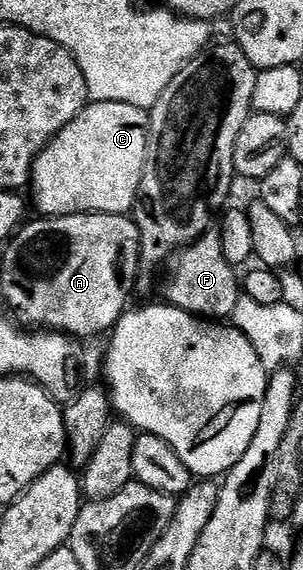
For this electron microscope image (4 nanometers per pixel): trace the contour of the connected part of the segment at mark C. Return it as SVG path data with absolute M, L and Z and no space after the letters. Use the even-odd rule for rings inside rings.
M117 101L88 102L87 106L35 158L29 184L33 207L43 217L61 215L127 215L138 204L141 177L147 164L147 146L151 140L151 117L144 108Z

